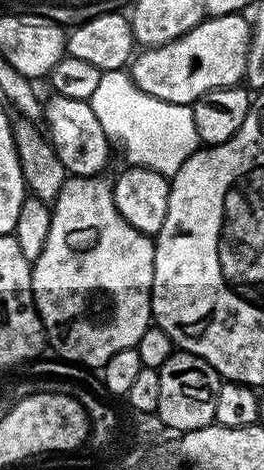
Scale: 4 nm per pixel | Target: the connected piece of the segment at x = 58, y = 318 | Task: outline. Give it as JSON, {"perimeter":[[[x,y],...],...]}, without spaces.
{"perimeter":[[[67,176],[60,195],[52,202],[48,239],[44,249],[32,262],[30,278],[34,306],[42,317],[49,348],[55,349],[66,361],[87,365],[97,370],[106,365],[116,351],[135,348],[140,335],[151,328],[150,288],[154,270],[154,242],[151,234],[136,231],[116,211],[114,191],[105,176]]]}

